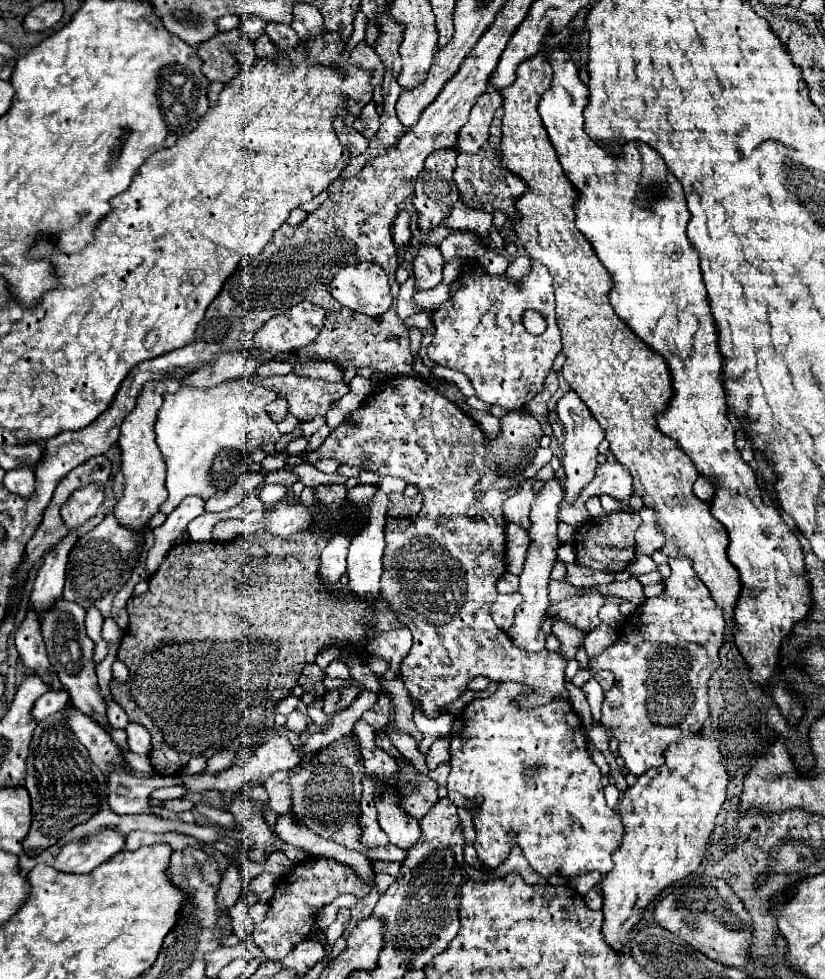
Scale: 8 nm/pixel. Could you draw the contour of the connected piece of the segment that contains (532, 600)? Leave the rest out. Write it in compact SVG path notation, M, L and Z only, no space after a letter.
M557 478L543 482L541 490L535 494L535 500L531 504L531 512L529 512L529 550L527 550L527 560L523 566L523 572L519 576L519 594L523 596L523 604L519 604L519 612L515 612L515 622L509 628L509 638L517 648L529 650L529 652L541 652L545 646L545 632L541 630L543 624L543 614L549 608L549 574L555 566L557 560L557 512L563 500L563 486Z

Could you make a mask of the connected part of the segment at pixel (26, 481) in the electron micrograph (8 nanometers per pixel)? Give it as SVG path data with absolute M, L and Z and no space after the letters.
M17 467L11 472L5 472L3 484L17 496L31 498L35 495L35 474L30 467Z

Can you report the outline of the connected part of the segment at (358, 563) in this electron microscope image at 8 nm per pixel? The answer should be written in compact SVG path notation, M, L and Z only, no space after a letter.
M379 490L373 500L367 504L369 506L369 524L359 532L351 546L349 546L349 556L347 556L347 578L349 578L349 590L355 596L361 598L377 598L379 596L379 580L383 574L381 558L383 558L383 548L385 548L385 532L383 532L383 522L385 522L385 512L387 512L387 494Z

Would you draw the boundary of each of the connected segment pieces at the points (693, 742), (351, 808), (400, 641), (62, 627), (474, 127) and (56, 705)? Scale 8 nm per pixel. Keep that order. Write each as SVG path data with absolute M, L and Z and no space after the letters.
M703 734L685 736L671 744L665 754L665 764L659 768L651 768L643 776L639 776L637 782L623 792L623 800L619 800L617 808L623 824L623 840L621 846L613 852L613 870L607 872L601 880L603 936L609 948L617 954L629 950L629 932L643 920L643 912L649 908L649 904L665 888L697 872L707 850L707 838L711 836L715 826L715 816L725 802L729 776L725 758L719 752L719 744L715 740Z
M345 736L327 748L323 748L315 760L307 762L301 766L301 772L295 772L291 776L291 800L293 800L293 818L297 818L303 826L319 834L321 838L333 840L345 848L357 850L365 854L367 858L375 860L389 860L389 862L403 862L407 858L405 850L395 848L389 844L387 848L377 848L377 850L367 850L359 842L359 798L361 798L361 778L365 776L365 766L363 766L363 756L359 748L359 738L357 736Z
M407 628L389 630L389 632L371 630L369 640L371 642L367 644L367 652L373 656L379 656L391 664L391 668L383 676L385 678L397 678L397 670L401 666L401 660L411 650L411 640L413 640L411 632Z
M59 598L47 612L43 612L41 628L43 628L43 640L47 646L49 662L57 672L63 688L71 694L71 706L83 712L85 716L89 716L91 720L95 720L99 726L109 728L109 720L105 714L107 704L97 684L95 662L91 660L95 642L85 632L85 610L79 608L79 604L71 604L69 600Z
M487 92L479 96L475 108L471 110L469 122L463 126L461 136L457 140L459 152L477 152L489 138L489 124L493 120L495 110L501 106L501 94L499 92Z
M61 688L61 690L51 690L51 692L43 694L43 696L35 702L31 714L35 716L35 720L43 720L43 718L47 718L49 714L55 714L57 710L65 708L67 704L69 704L69 694L67 694L63 688Z

